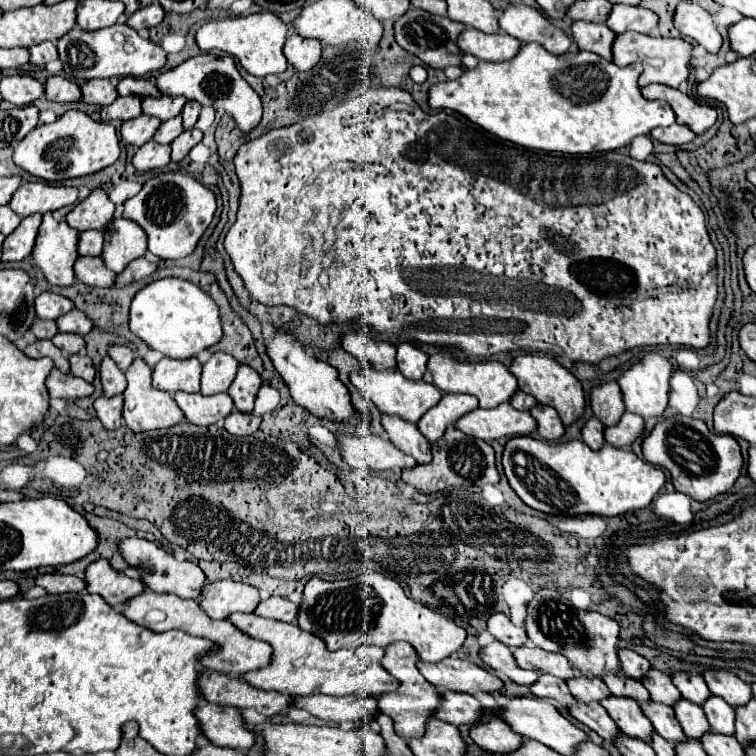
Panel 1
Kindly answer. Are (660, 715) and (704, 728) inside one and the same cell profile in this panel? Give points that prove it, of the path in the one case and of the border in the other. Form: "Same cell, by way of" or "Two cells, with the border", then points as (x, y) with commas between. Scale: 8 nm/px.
Two cells, with the border (673, 707), (676, 715), (676, 720), (678, 720), (678, 722), (680, 723), (680, 726), (682, 727), (682, 730), (686, 733), (687, 738)

